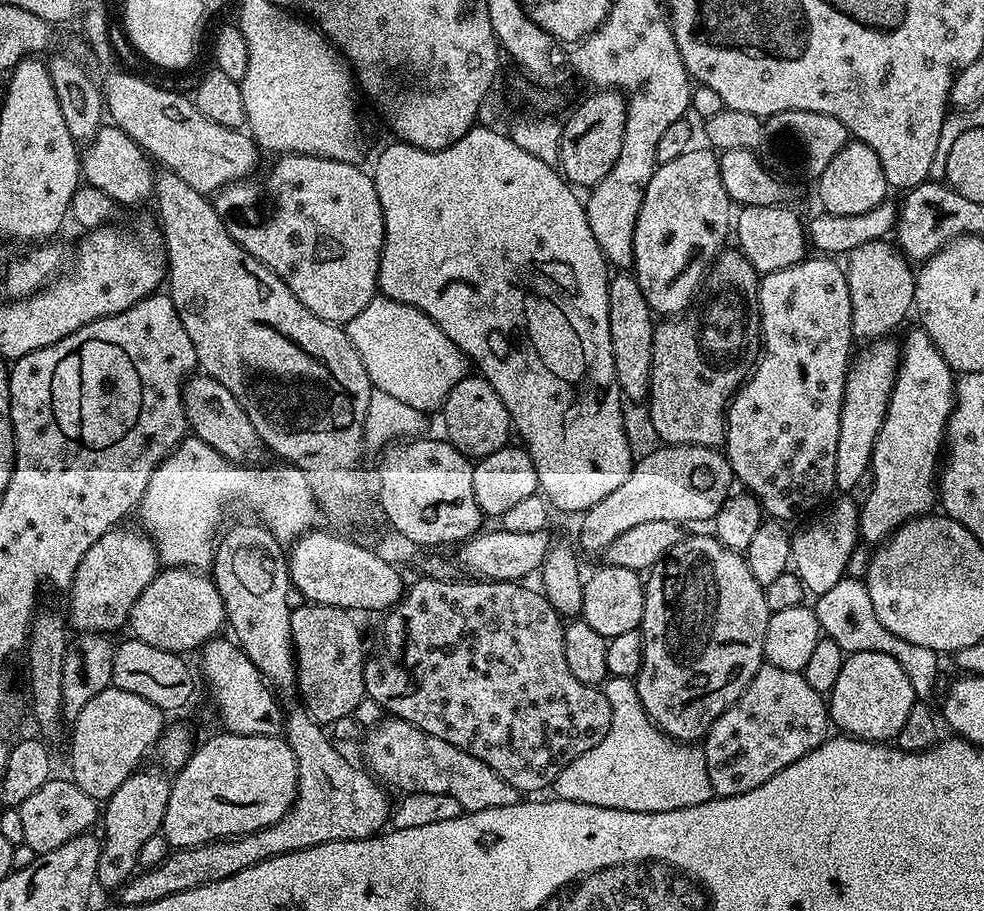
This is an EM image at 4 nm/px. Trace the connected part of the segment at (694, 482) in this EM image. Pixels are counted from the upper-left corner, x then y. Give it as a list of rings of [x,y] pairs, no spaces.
[[[669,444],[667,446],[656,446],[653,452],[648,452],[644,457],[637,459],[633,463],[630,474],[626,478],[626,482],[622,482],[622,486],[618,486],[618,490],[612,491],[611,494],[606,494],[606,498],[602,498],[602,502],[594,502],[594,506],[587,508],[579,517],[580,520],[580,544],[579,547],[585,548],[588,552],[596,552],[596,554],[603,553],[606,546],[610,546],[610,542],[614,542],[614,538],[618,538],[618,534],[622,534],[626,530],[630,530],[630,526],[638,526],[638,522],[674,522],[681,526],[692,524],[695,520],[711,521],[722,506],[722,502],[730,494],[730,489],[733,487],[734,477],[732,475],[732,467],[728,461],[727,455],[720,448],[707,448],[706,446],[678,446],[677,444]]]

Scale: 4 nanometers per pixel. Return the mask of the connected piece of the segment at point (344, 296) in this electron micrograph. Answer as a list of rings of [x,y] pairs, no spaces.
[[[280,154],[273,160],[276,161],[265,172],[257,171],[247,180],[228,184],[215,193],[214,203],[218,210],[218,218],[222,218],[226,230],[230,230],[234,242],[238,242],[238,246],[242,246],[251,256],[258,258],[258,262],[265,264],[274,275],[282,278],[282,282],[294,294],[294,298],[298,298],[298,302],[302,302],[302,306],[306,306],[314,314],[318,314],[318,318],[322,318],[326,322],[346,326],[354,318],[358,318],[358,314],[362,314],[362,310],[366,310],[366,306],[378,295],[380,259],[384,249],[384,211],[378,202],[378,190],[374,190],[371,175],[367,171],[363,172],[356,164],[327,160],[321,156],[303,156],[302,154]]]

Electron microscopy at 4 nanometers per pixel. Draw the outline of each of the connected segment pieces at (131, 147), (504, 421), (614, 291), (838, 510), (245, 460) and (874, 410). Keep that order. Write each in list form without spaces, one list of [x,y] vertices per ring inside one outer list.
[[[117,126],[101,127],[96,136],[89,141],[88,146],[90,148],[83,149],[82,159],[80,161],[80,170],[87,187],[102,190],[102,194],[106,194],[120,206],[124,206],[124,204],[138,204],[142,200],[151,201],[153,199],[154,189],[156,187],[154,167],[152,168],[154,166],[153,161],[144,149],[124,133],[123,129]]]
[[[479,374],[463,376],[458,386],[450,390],[442,409],[443,416],[443,435],[463,456],[479,458],[494,454],[494,450],[509,447],[508,435],[511,437],[514,432],[510,414],[506,406],[502,406],[502,398],[494,394],[494,386],[490,386],[490,382],[486,382]]]
[[[616,274],[608,282],[610,302],[610,342],[614,350],[614,370],[621,393],[632,400],[645,399],[652,381],[652,343],[654,313],[646,302],[646,294],[638,286],[635,275]]]
[[[848,496],[833,499],[824,509],[815,513],[797,533],[791,544],[791,567],[805,589],[814,596],[830,590],[847,573],[847,566],[859,543],[859,505]]]
[[[196,374],[185,383],[184,386],[184,413],[188,419],[188,426],[191,435],[196,436],[206,446],[218,450],[226,459],[233,464],[255,465],[256,460],[262,453],[262,445],[258,430],[254,430],[254,422],[242,410],[238,398],[222,386],[213,376]]]
[[[885,338],[867,343],[861,347],[864,348],[861,352],[859,349],[851,357],[848,365],[842,414],[838,422],[838,454],[834,454],[834,478],[836,488],[841,493],[854,493],[852,491],[859,486],[860,479],[869,475],[874,442],[878,438],[878,430],[882,430],[882,422],[886,418],[890,394],[894,390],[900,365],[902,348],[894,341],[895,339]]]

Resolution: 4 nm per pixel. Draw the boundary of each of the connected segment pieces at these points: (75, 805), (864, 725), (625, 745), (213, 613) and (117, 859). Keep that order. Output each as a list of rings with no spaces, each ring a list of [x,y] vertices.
[[[53,778],[47,780],[42,787],[34,790],[26,802],[19,806],[22,814],[22,834],[24,835],[23,847],[29,848],[32,854],[58,850],[62,842],[70,842],[70,838],[87,833],[95,824],[98,824],[98,802],[90,798],[76,785],[75,780]]]
[[[854,653],[845,655],[844,665],[838,673],[830,693],[830,720],[836,724],[845,736],[853,736],[855,740],[873,742],[892,742],[900,735],[902,726],[906,726],[906,717],[910,714],[910,706],[917,704],[914,689],[902,667],[894,657],[886,653]]]
[[[609,676],[602,691],[610,702],[610,730],[594,750],[578,754],[557,774],[550,785],[555,799],[635,812],[682,810],[713,799],[703,747],[673,740],[656,727],[638,698],[635,679]]]
[[[165,567],[138,594],[134,610],[130,610],[127,631],[146,646],[158,646],[158,650],[177,654],[195,653],[208,640],[215,640],[225,631],[226,617],[222,594],[218,594],[211,575],[194,568]]]
[[[155,771],[133,772],[103,805],[102,824],[108,827],[108,840],[106,836],[106,843],[100,849],[100,869],[96,872],[99,887],[118,890],[137,875],[142,846],[163,829],[172,780],[164,777],[167,775],[163,771]]]

